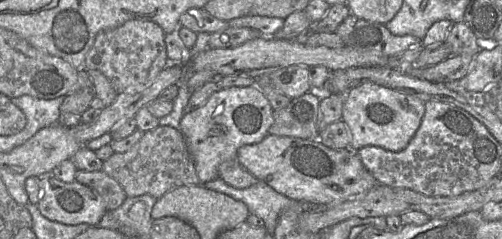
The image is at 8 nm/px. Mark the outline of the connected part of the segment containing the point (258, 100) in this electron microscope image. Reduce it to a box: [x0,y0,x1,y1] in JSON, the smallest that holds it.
[179,84,272,185]

